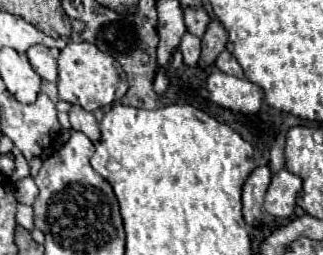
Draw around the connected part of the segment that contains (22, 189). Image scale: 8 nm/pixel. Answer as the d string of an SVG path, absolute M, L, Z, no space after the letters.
M24 177L24 179L20 179L16 183L16 199L20 203L32 205L34 199L36 199L36 195L38 195L38 187L36 187L36 183L34 183L32 177Z

